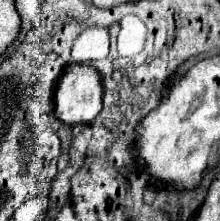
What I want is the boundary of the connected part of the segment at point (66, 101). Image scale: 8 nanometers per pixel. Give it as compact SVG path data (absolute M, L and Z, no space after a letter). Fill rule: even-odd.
M72 65L60 79L54 93L56 117L68 125L92 123L102 109L102 79L92 65Z

